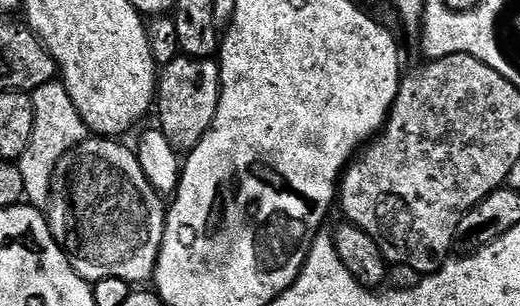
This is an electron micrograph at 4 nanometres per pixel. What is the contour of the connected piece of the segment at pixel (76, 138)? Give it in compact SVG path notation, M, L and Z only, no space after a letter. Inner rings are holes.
M57 81L42 85L32 90L34 103L34 129L26 151L17 159L21 177L25 184L24 198L35 208L45 209L50 206L51 187L54 182L57 163L86 139L89 130L77 113L68 91Z

